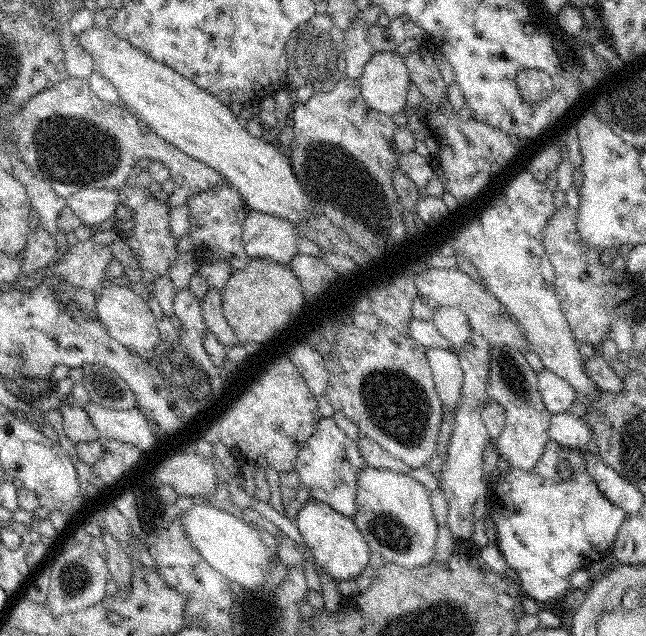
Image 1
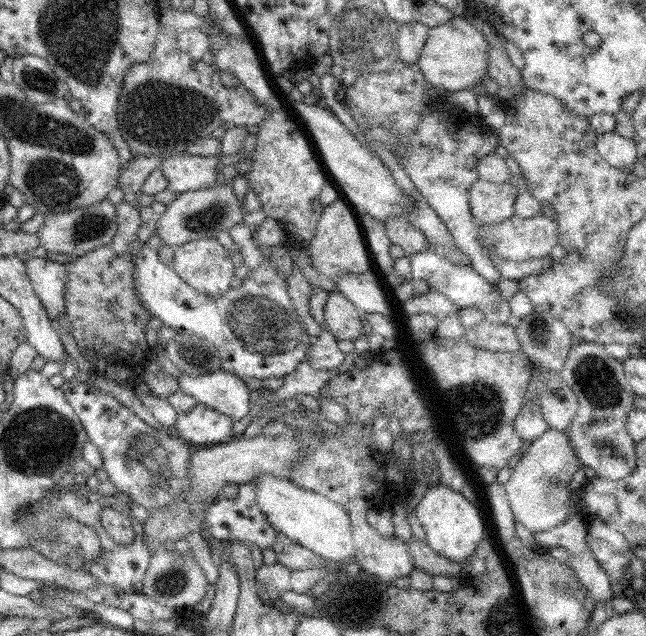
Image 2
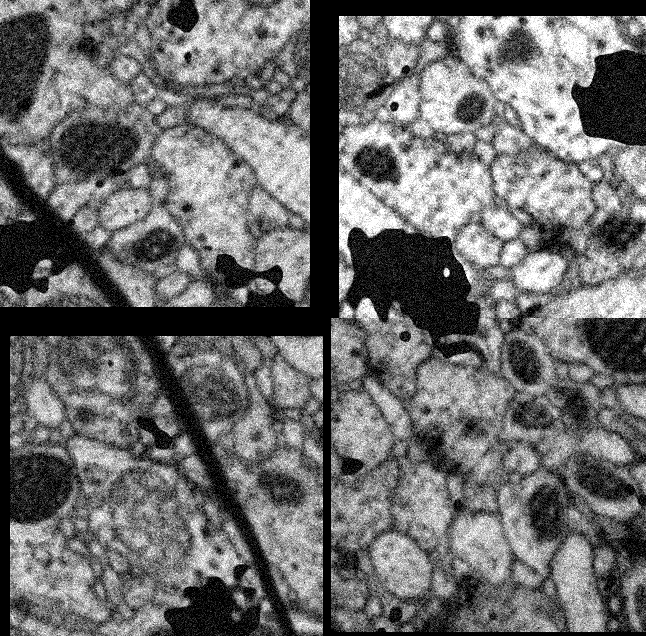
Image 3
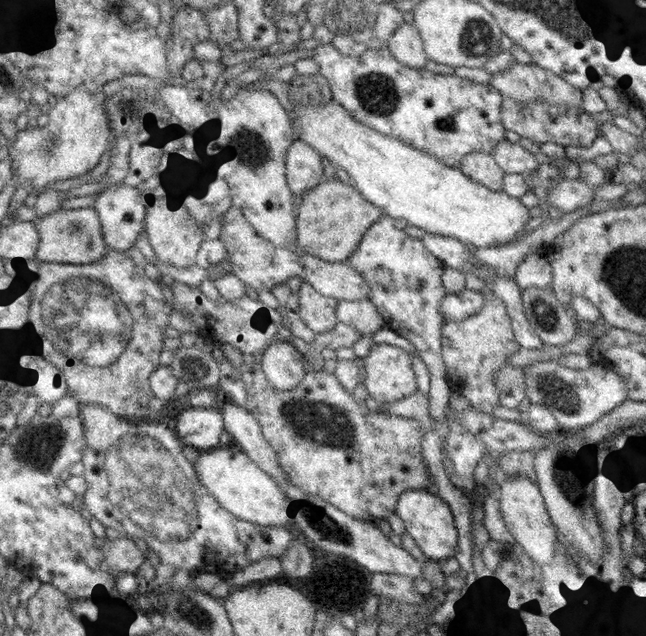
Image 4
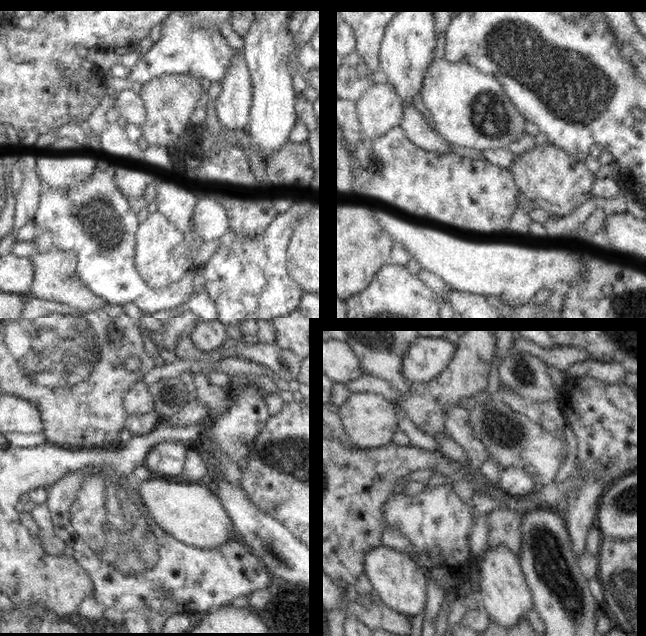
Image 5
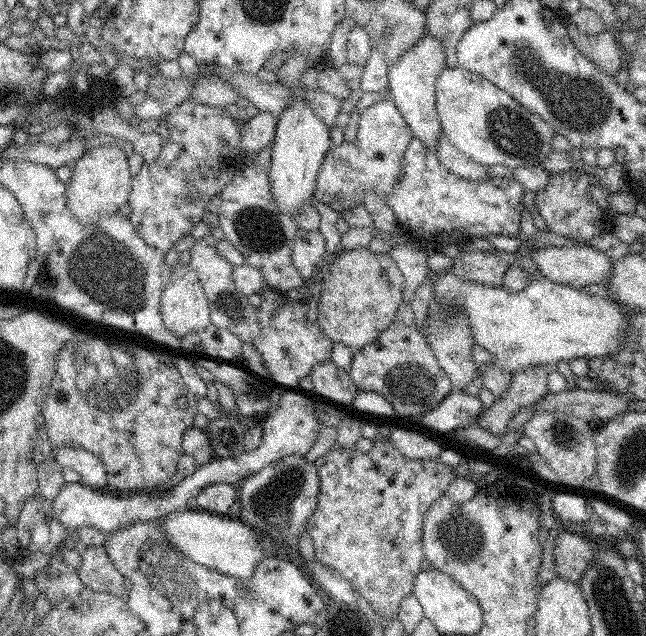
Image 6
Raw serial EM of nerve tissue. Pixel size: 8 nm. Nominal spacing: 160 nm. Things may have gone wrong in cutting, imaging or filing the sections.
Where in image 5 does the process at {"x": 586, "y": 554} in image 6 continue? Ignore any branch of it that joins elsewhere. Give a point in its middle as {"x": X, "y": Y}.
{"x": 504, "y": 530}

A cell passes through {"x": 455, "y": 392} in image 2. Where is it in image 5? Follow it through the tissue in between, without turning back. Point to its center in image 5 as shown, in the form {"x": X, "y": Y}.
{"x": 467, "y": 375}

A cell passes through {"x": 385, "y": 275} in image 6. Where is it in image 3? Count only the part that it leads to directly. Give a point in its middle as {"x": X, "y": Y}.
{"x": 285, "y": 259}

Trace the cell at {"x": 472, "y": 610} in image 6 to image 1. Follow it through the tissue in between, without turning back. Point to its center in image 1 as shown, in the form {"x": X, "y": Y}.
{"x": 334, "y": 541}

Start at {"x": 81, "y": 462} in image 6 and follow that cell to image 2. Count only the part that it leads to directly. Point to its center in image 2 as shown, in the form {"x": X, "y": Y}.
{"x": 6, "y": 276}

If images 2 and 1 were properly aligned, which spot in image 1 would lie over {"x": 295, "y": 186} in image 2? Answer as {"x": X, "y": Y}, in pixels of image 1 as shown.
{"x": 214, "y": 229}

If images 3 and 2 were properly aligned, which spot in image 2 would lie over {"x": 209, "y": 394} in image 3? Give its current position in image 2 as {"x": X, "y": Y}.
{"x": 263, "y": 324}

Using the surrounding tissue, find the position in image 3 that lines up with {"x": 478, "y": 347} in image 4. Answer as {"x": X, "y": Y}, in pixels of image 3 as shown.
{"x": 457, "y": 397}

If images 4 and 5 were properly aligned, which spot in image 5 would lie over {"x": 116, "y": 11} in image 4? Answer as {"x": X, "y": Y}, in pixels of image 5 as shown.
{"x": 102, "y": 77}

